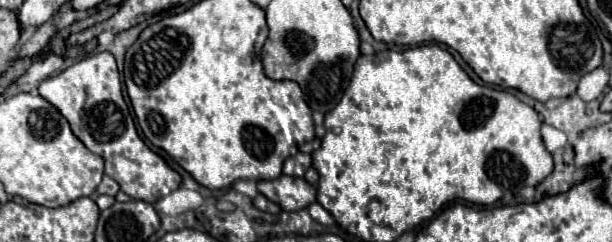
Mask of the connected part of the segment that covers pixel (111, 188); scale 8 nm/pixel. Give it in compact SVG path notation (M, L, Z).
M105 175L101 185L97 187L97 193L105 193L105 195L113 195L113 197L115 197L117 191L119 191L119 183L115 179L111 179L109 175Z

